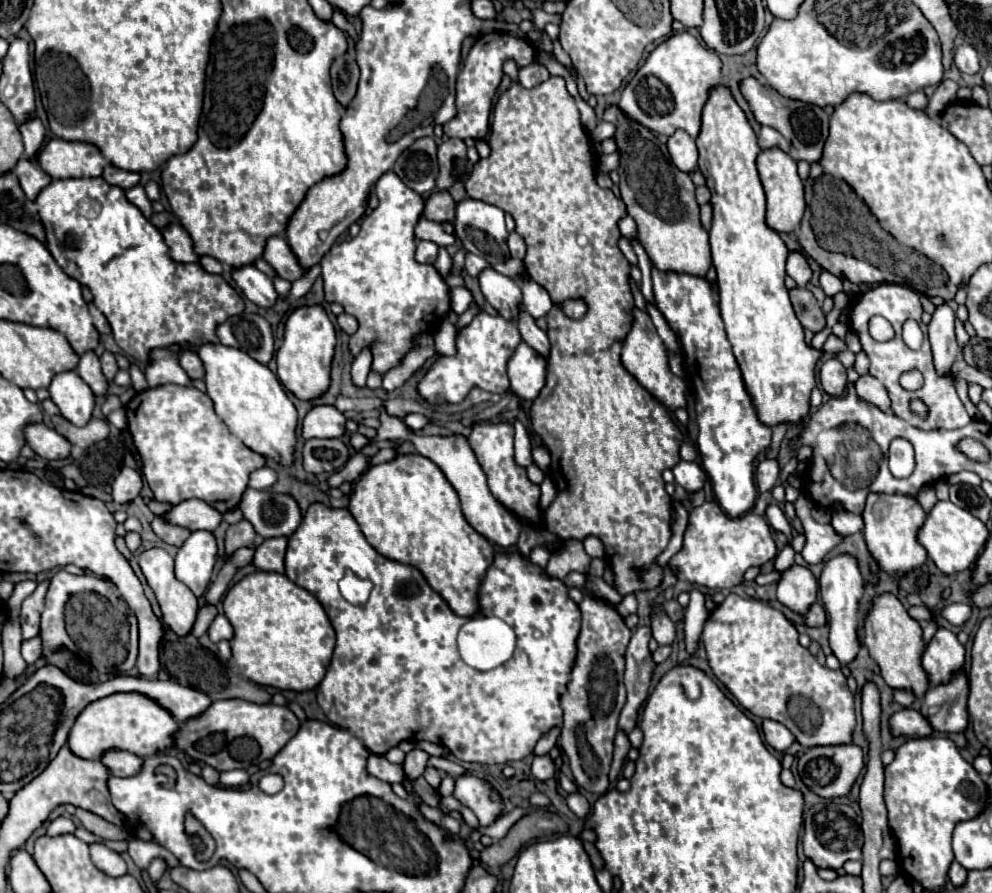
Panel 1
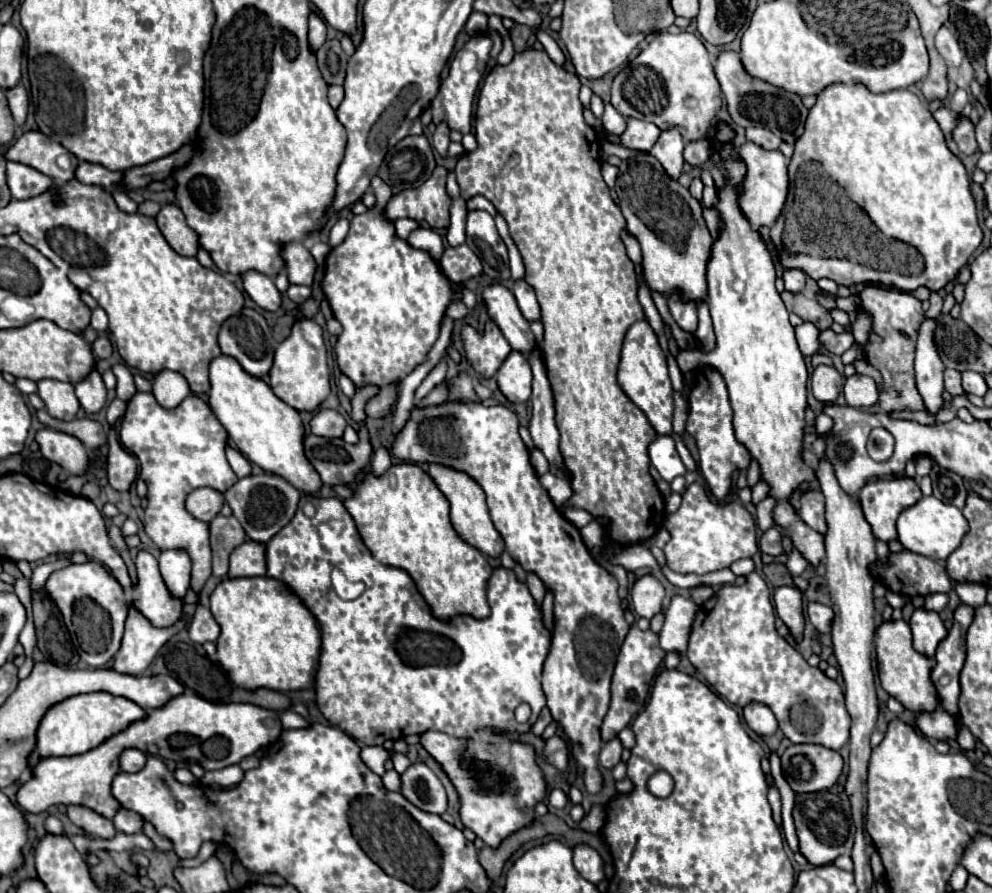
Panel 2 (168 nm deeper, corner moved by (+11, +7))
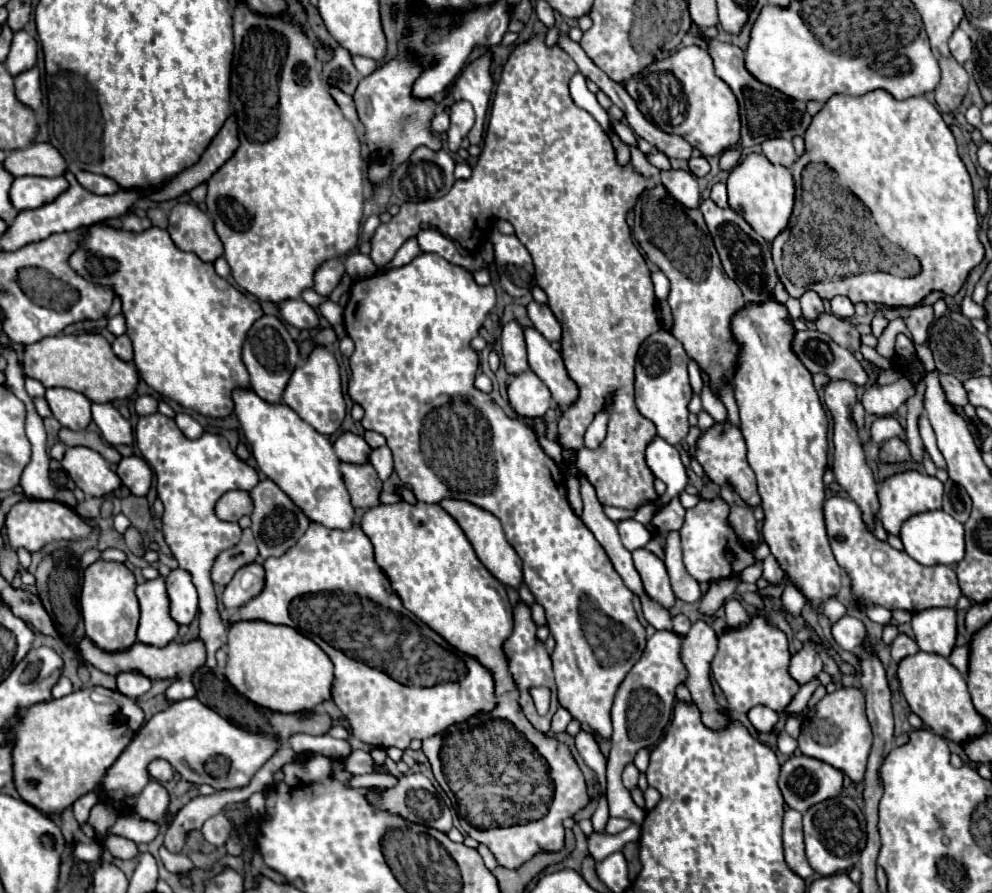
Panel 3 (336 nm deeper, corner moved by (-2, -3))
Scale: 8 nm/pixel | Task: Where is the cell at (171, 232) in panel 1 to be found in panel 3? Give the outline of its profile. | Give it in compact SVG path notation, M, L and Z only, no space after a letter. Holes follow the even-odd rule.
M174 205L169 215L168 233L178 249L192 251L208 263L222 255L222 243L214 231L214 223L196 205Z

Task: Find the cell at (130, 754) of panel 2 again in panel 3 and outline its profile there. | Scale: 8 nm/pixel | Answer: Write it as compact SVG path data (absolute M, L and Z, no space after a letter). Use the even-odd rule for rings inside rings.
M156 759L156 761L152 761L152 763L148 765L148 775L150 775L152 779L160 781L160 783L166 783L168 779L172 779L174 769L172 769L172 765L170 765L168 761Z

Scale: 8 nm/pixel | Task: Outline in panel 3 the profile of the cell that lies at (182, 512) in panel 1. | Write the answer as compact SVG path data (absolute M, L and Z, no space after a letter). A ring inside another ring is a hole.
M228 491L218 499L214 511L222 521L238 521L242 515L250 515L252 511L250 495L246 491Z

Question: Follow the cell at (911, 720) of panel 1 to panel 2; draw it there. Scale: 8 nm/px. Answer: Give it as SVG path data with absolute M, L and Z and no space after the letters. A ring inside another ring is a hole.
M937 709L933 713L919 713L917 727L925 737L931 737L937 741L957 739L957 733L959 733L959 721L945 709Z

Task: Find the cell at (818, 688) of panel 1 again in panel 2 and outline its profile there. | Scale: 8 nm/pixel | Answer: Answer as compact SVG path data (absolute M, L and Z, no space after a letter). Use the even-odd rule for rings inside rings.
M755 571L747 575L745 585L725 585L705 605L699 607L689 637L687 659L709 681L717 695L729 703L745 707L755 699L771 707L781 731L791 743L815 743L833 751L841 751L841 747L849 743L851 717L845 709L841 687L833 679L827 679L817 667L809 667L803 655L777 633L769 589Z

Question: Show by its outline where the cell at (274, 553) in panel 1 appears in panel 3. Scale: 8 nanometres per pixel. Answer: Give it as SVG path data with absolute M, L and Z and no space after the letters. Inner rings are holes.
M250 563L248 567L242 567L240 571L236 571L234 579L226 585L226 591L224 591L226 609L234 611L244 603L248 603L250 599L254 599L256 595L260 595L266 581L264 577L266 573L260 563Z

